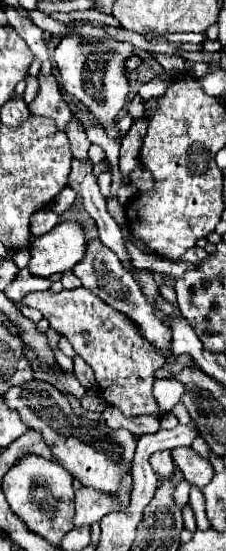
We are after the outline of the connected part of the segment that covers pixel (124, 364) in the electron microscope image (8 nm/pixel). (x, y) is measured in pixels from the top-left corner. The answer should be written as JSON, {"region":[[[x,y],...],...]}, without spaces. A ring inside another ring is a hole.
{"region":[[[84,287],[52,293],[36,291],[22,299],[22,305],[38,309],[50,323],[52,329],[66,335],[74,351],[92,367],[96,385],[104,401],[118,407],[124,415],[156,415],[160,417],[158,401],[152,395],[154,371],[164,367],[164,355],[152,343],[144,339],[140,327],[124,313],[112,309],[108,303],[98,299]]]}

